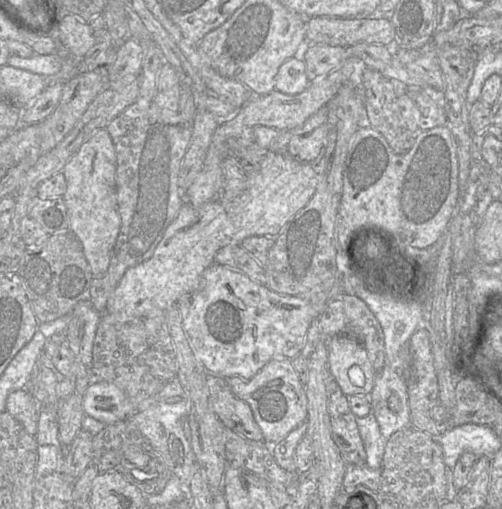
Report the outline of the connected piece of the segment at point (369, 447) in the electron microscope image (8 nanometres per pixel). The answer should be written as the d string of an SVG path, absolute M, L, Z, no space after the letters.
M374 413L362 418L357 417L356 421L367 455L366 465L371 469L381 469L387 443Z

